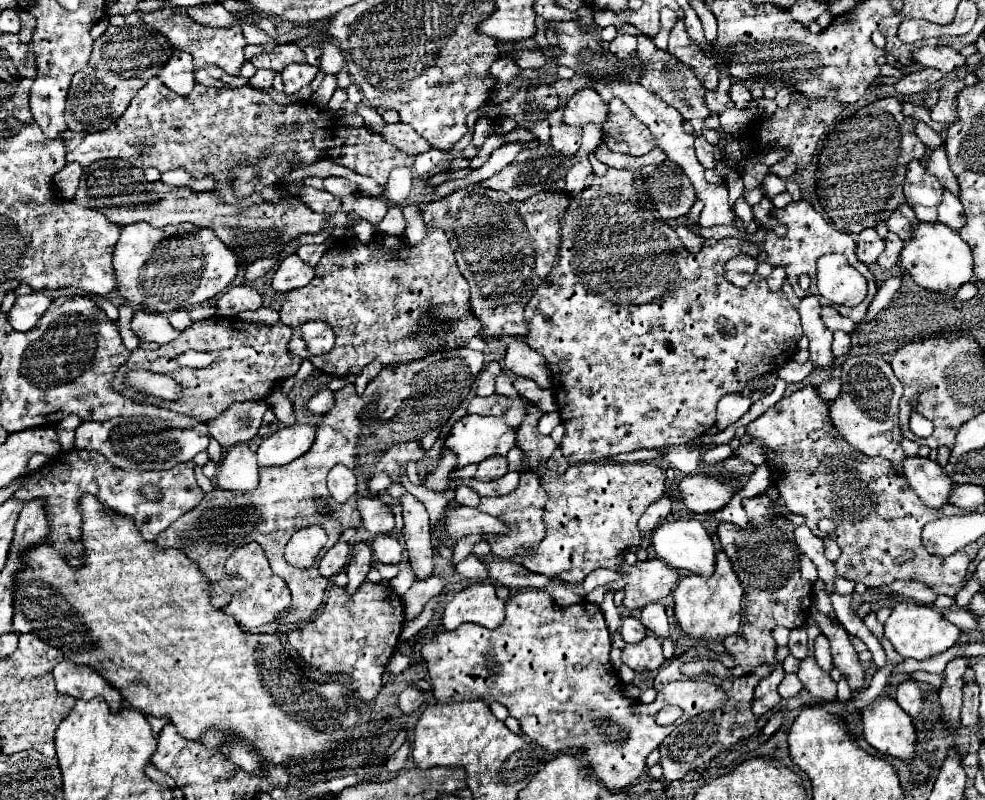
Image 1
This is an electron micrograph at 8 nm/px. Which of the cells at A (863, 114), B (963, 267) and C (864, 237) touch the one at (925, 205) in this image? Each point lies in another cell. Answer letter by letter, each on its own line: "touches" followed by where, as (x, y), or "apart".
A: touches (905, 177)
B: touches (928, 221)
C: apart

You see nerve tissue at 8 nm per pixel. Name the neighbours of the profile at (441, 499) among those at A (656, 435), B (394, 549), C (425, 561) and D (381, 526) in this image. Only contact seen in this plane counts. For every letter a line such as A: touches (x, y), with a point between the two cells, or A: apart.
A: apart
B: apart
C: touches (425, 507)
D: apart

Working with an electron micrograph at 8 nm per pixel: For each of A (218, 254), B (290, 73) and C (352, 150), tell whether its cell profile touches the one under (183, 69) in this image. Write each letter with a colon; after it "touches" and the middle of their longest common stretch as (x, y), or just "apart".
A: apart
B: apart
C: touches (173, 90)

